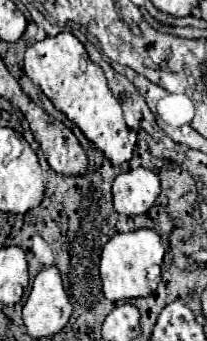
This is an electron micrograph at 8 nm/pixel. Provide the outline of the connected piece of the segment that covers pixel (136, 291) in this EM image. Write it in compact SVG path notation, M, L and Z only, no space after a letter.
M137 229L129 233L115 233L103 247L101 253L101 279L103 293L109 301L147 297L157 289L157 279L149 279L149 267L161 265L165 249L161 237L153 229Z

